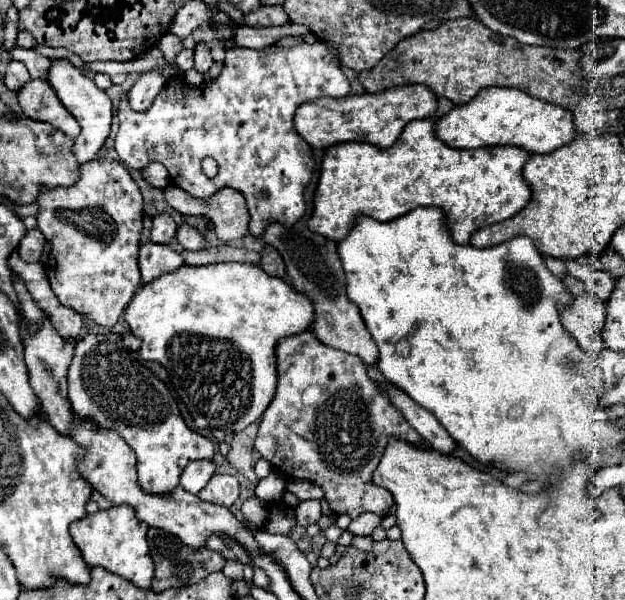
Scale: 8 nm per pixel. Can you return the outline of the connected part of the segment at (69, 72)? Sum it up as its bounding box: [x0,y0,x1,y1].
[48,60,112,164]

